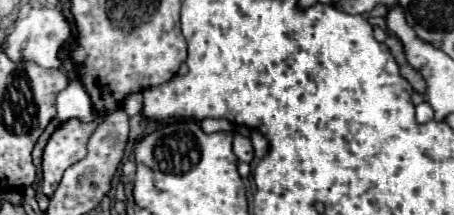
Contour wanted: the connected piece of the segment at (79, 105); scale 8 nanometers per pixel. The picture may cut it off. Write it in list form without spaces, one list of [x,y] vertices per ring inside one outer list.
[[[74,80],[64,88],[58,98],[56,98],[56,108],[58,108],[58,120],[66,122],[68,118],[80,118],[88,122],[88,118],[94,118],[92,114],[92,104],[84,88],[80,86],[80,80]]]

